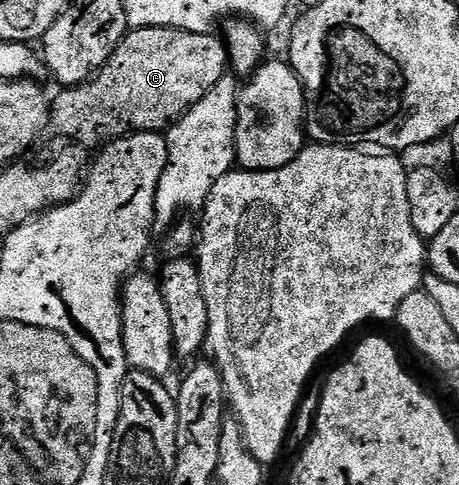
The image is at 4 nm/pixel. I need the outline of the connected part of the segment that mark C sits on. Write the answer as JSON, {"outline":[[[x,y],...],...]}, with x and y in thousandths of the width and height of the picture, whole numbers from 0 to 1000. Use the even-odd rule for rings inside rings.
{"outline":[[[368,56],[285,60],[270,72],[268,82],[259,87],[259,95],[253,97],[251,107],[237,118],[237,126],[209,155],[198,157],[196,163],[187,163],[183,171],[170,171],[166,179],[148,179],[131,186],[133,192],[122,204],[118,198],[115,210],[107,221],[107,262],[111,254],[113,266],[120,268],[124,276],[139,278],[146,291],[161,291],[172,299],[200,299],[198,295],[231,299],[246,287],[266,287],[268,280],[298,270],[342,270],[355,274],[362,272],[375,256],[388,252],[416,221],[429,216],[429,212],[481,167],[486,155],[497,153],[497,146],[499,124],[495,120],[495,93],[475,70],[416,66],[394,58]]]}

